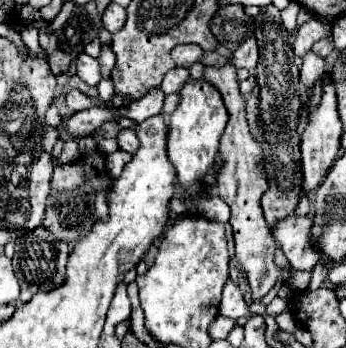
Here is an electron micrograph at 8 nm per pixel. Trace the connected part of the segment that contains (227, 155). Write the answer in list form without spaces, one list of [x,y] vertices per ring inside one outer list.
[[[225,65],[221,69],[205,67],[205,81],[217,87],[217,91],[223,97],[223,103],[229,113],[229,123],[225,127],[225,133],[221,137],[219,145],[219,157],[221,157],[221,169],[217,175],[217,189],[219,197],[231,207],[231,227],[235,235],[235,257],[243,265],[243,271],[247,273],[249,285],[251,285],[251,301],[261,301],[275,285],[275,281],[281,277],[283,281],[289,277],[289,271],[275,267],[273,257],[277,243],[273,241],[273,235],[269,231],[269,225],[261,211],[261,197],[269,189],[269,177],[265,177],[265,169],[261,163],[261,145],[253,139],[247,123],[245,113],[245,97],[239,91],[239,81],[235,75],[233,65]]]

